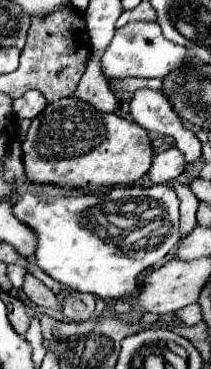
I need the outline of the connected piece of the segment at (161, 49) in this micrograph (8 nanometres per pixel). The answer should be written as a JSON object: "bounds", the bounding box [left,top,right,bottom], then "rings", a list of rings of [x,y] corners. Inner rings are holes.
{"bounds":[101,21,189,79],"rings":[[[129,21],[127,25],[115,31],[111,45],[105,49],[101,57],[101,69],[107,77],[117,77],[117,79],[125,79],[125,77],[163,79],[169,73],[183,67],[183,63],[189,61],[187,57],[189,57],[187,49],[183,49],[183,45],[175,45],[173,41],[167,41],[161,33],[161,27],[155,21]]]}

